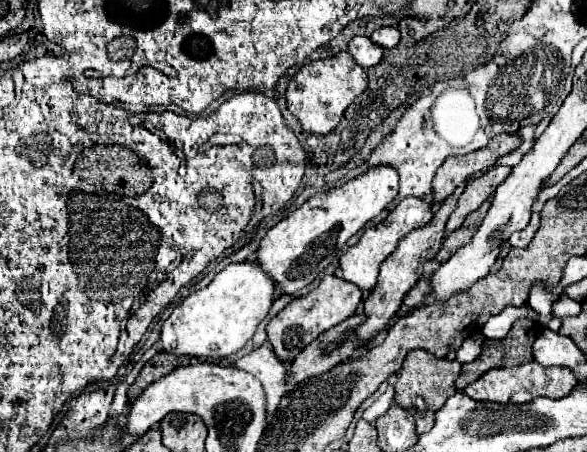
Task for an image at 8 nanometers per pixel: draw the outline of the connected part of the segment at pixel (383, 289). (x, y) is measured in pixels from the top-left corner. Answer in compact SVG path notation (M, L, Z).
M465 182L465 184L459 184L459 186L455 188L455 192L453 192L449 198L445 198L445 202L441 202L441 206L435 210L431 222L425 224L423 228L411 232L409 236L405 236L405 238L399 242L397 250L381 264L381 272L379 272L377 286L371 290L369 298L367 298L365 304L363 304L363 312L365 312L367 320L365 320L365 322L359 326L359 330L357 330L357 334L359 334L361 340L367 340L367 342L375 340L375 336L377 336L383 328L387 328L389 320L395 318L395 312L397 312L399 306L401 306L403 296L415 286L415 282L417 282L419 276L423 274L425 262L431 260L431 258L435 258L435 254L439 252L441 242L443 242L443 238L445 238L445 224L447 224L451 212L455 210L457 200L459 200L461 192L465 192L465 188L467 188L467 182Z

